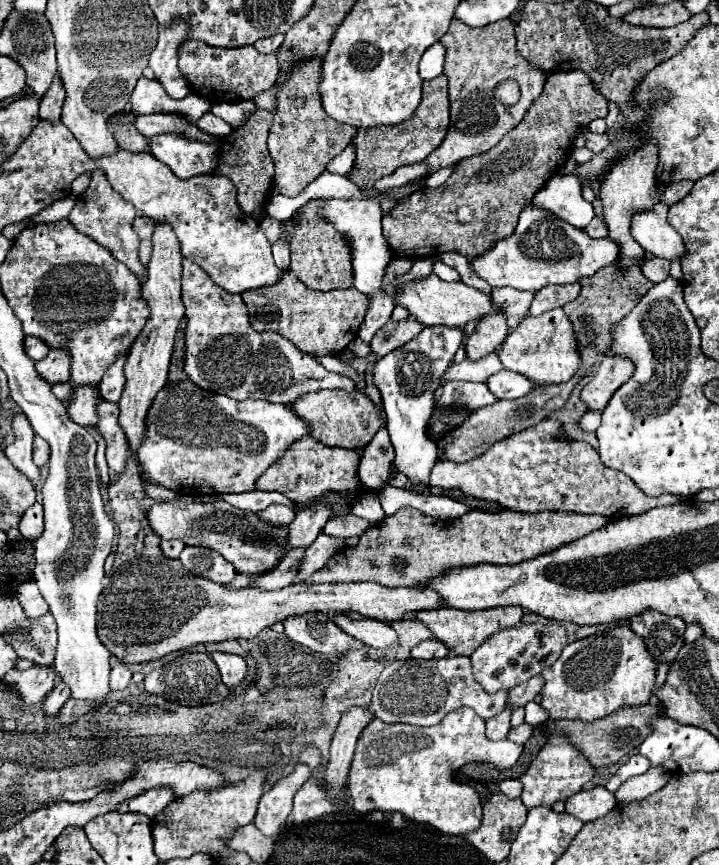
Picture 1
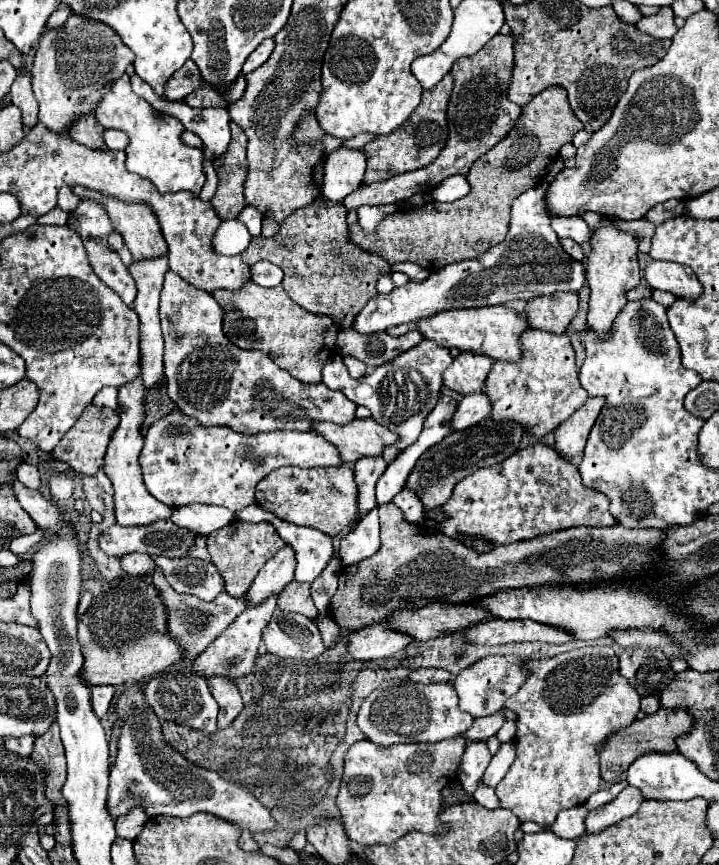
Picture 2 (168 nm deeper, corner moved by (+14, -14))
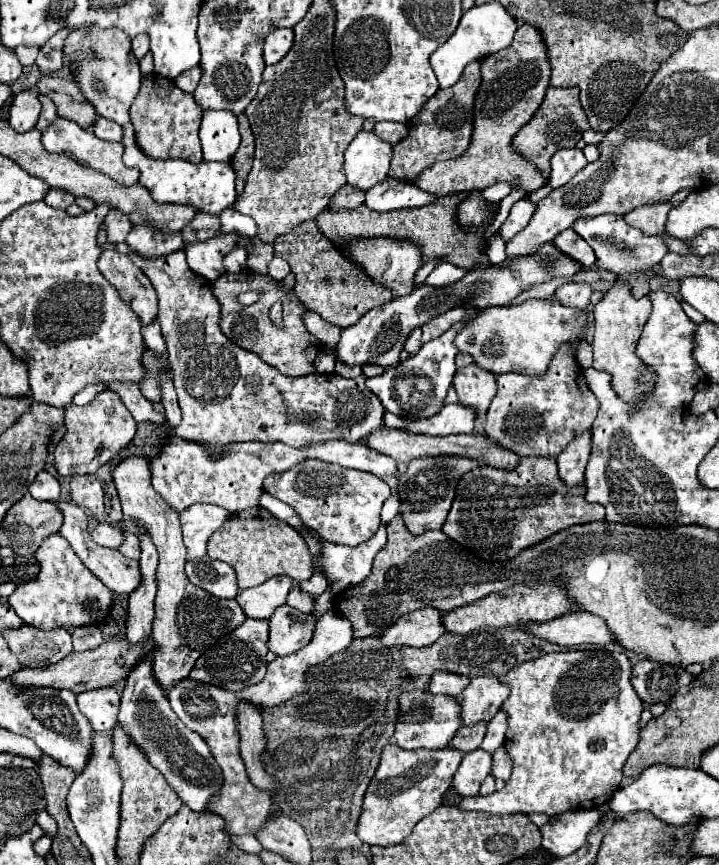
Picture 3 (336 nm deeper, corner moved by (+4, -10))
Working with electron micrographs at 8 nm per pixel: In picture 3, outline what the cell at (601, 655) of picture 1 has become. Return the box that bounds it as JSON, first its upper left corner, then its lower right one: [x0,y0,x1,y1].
[460,651,646,813]

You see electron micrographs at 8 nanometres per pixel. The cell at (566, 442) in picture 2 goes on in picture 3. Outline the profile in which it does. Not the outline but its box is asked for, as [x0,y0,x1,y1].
[556,431,590,487]

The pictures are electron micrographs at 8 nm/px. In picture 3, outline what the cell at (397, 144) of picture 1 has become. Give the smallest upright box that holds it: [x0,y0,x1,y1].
[390,61,480,183]

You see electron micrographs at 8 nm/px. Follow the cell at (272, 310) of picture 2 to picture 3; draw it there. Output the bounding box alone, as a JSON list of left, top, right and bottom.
[212,269,322,377]

